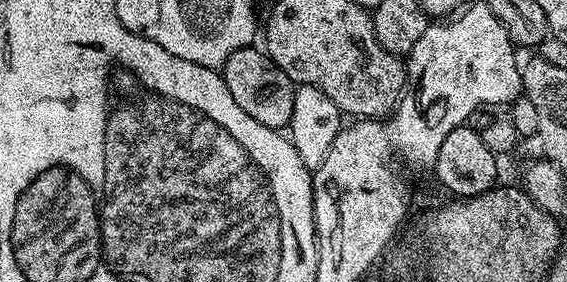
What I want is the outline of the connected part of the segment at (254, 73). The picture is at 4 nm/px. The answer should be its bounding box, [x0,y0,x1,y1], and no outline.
[223,45,295,129]

